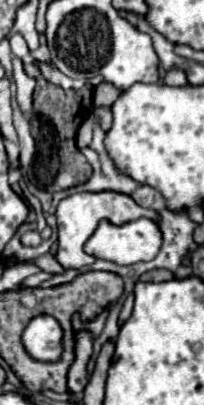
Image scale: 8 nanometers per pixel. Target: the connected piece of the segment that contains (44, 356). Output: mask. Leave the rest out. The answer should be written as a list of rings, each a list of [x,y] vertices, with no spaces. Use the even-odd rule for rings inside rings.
[[[41,314],[25,328],[25,350],[41,362],[53,362],[61,356],[61,326],[53,316]]]

